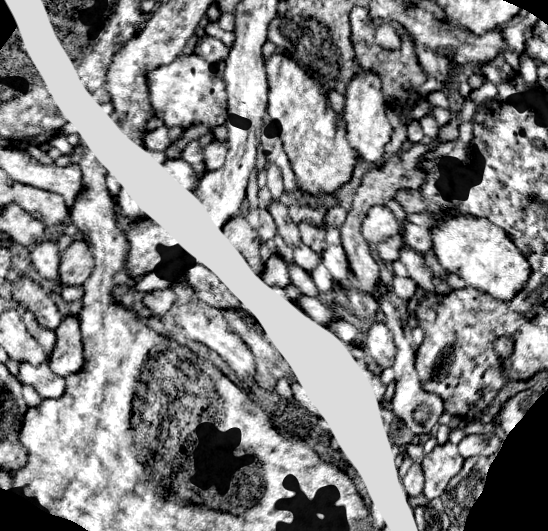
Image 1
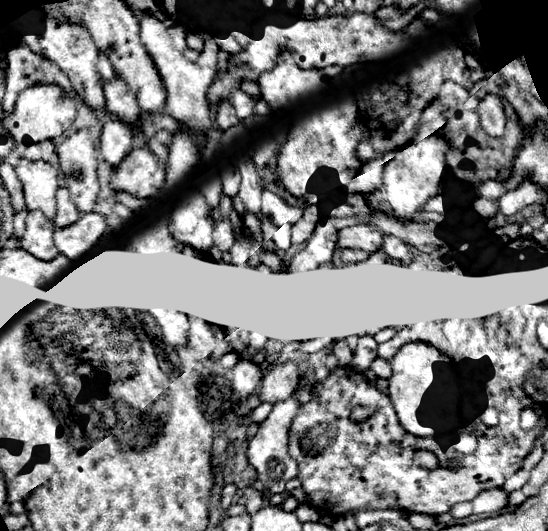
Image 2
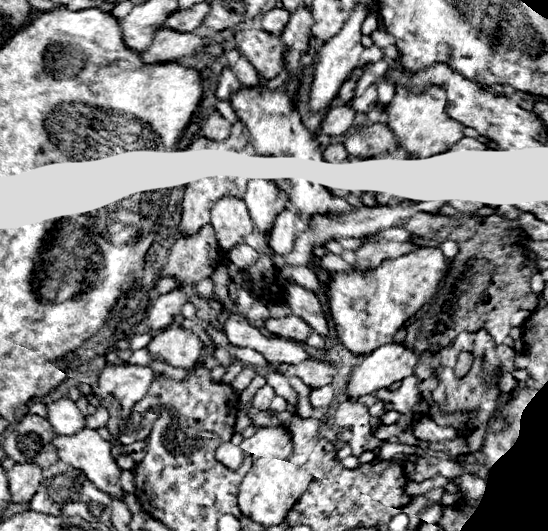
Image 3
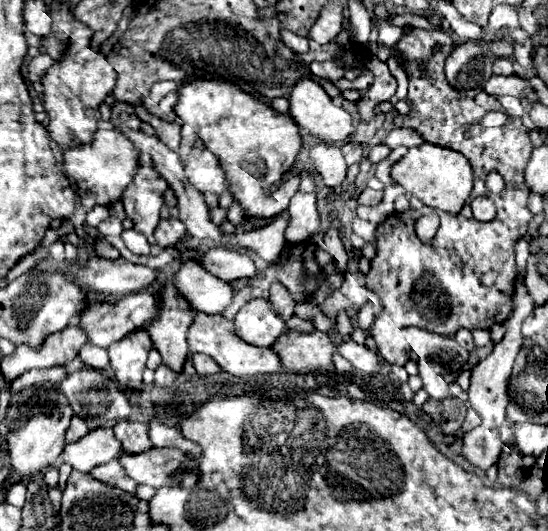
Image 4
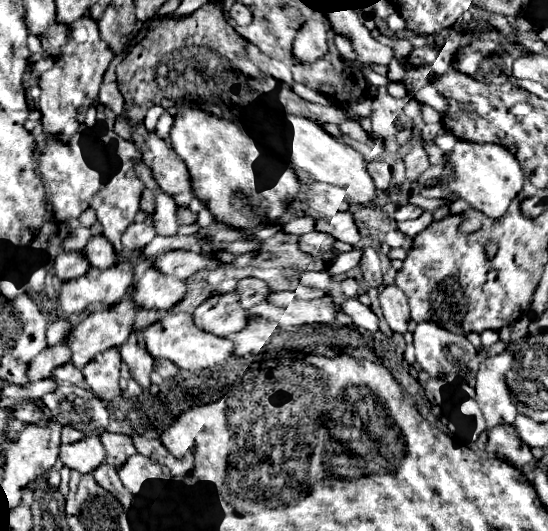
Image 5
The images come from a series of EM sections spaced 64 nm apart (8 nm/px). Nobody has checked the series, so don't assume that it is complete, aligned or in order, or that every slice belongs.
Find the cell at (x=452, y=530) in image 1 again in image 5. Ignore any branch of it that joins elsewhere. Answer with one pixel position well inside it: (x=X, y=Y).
(x=536, y=435)

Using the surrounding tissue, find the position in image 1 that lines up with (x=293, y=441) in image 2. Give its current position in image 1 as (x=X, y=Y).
(x=423, y=385)

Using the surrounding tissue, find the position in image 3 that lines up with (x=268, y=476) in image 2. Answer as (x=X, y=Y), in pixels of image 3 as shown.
(x=129, y=422)

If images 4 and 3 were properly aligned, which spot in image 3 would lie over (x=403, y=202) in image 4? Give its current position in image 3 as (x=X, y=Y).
(x=241, y=432)

